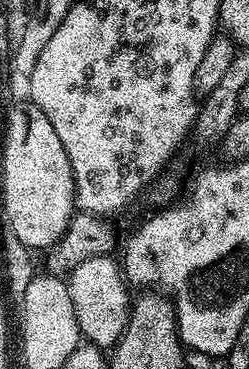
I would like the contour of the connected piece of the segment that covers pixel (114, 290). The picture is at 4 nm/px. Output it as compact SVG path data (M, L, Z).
M110 255L89 258L73 269L67 280L69 296L73 298L73 312L77 314L79 335L100 350L114 348L127 329L127 321L131 319L132 293L123 275L118 259Z

